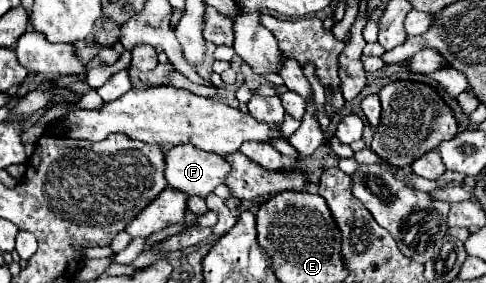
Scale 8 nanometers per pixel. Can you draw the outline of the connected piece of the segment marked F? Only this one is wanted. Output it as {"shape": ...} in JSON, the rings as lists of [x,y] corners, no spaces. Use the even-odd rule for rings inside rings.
{"shape":[[[193,145],[165,147],[165,179],[167,179],[167,185],[171,189],[179,189],[181,193],[205,197],[227,177],[229,171],[231,171],[231,165],[223,157],[219,157],[217,153],[207,153],[207,151],[201,151]]]}

